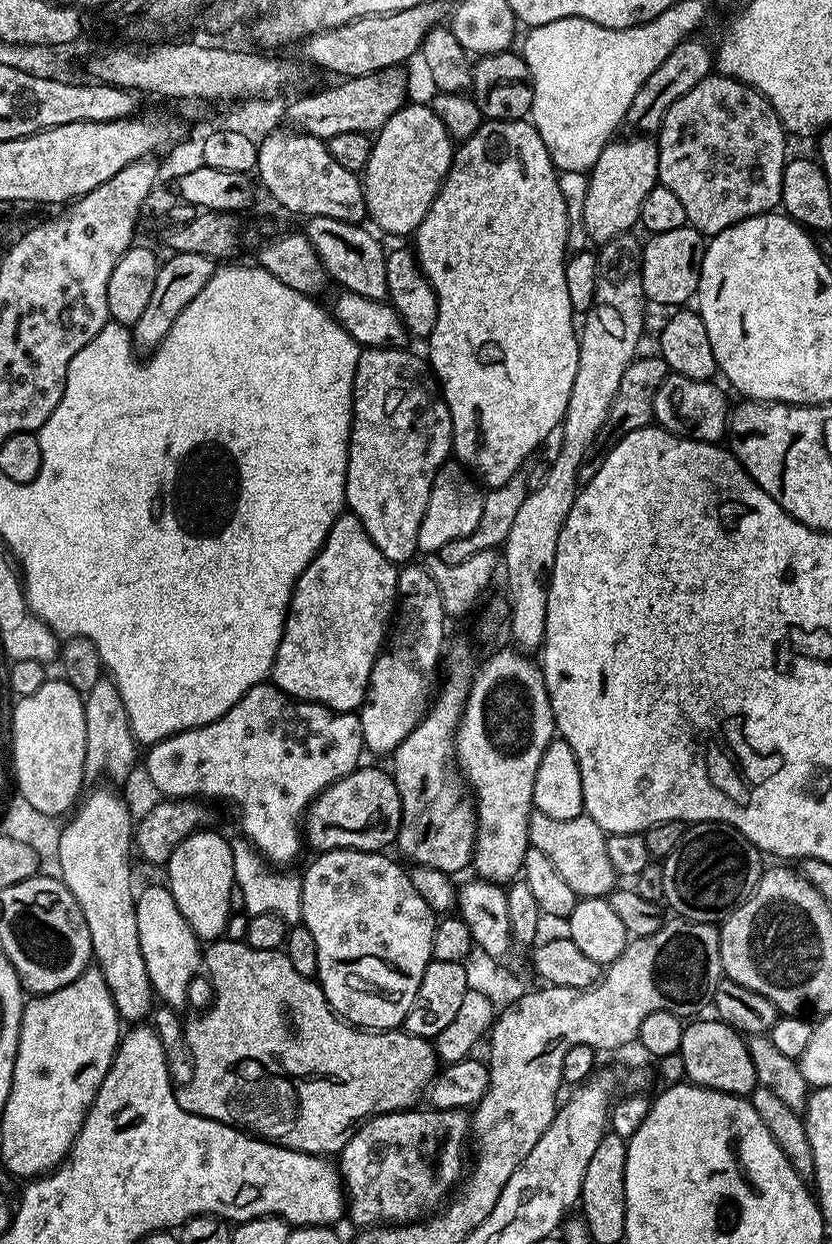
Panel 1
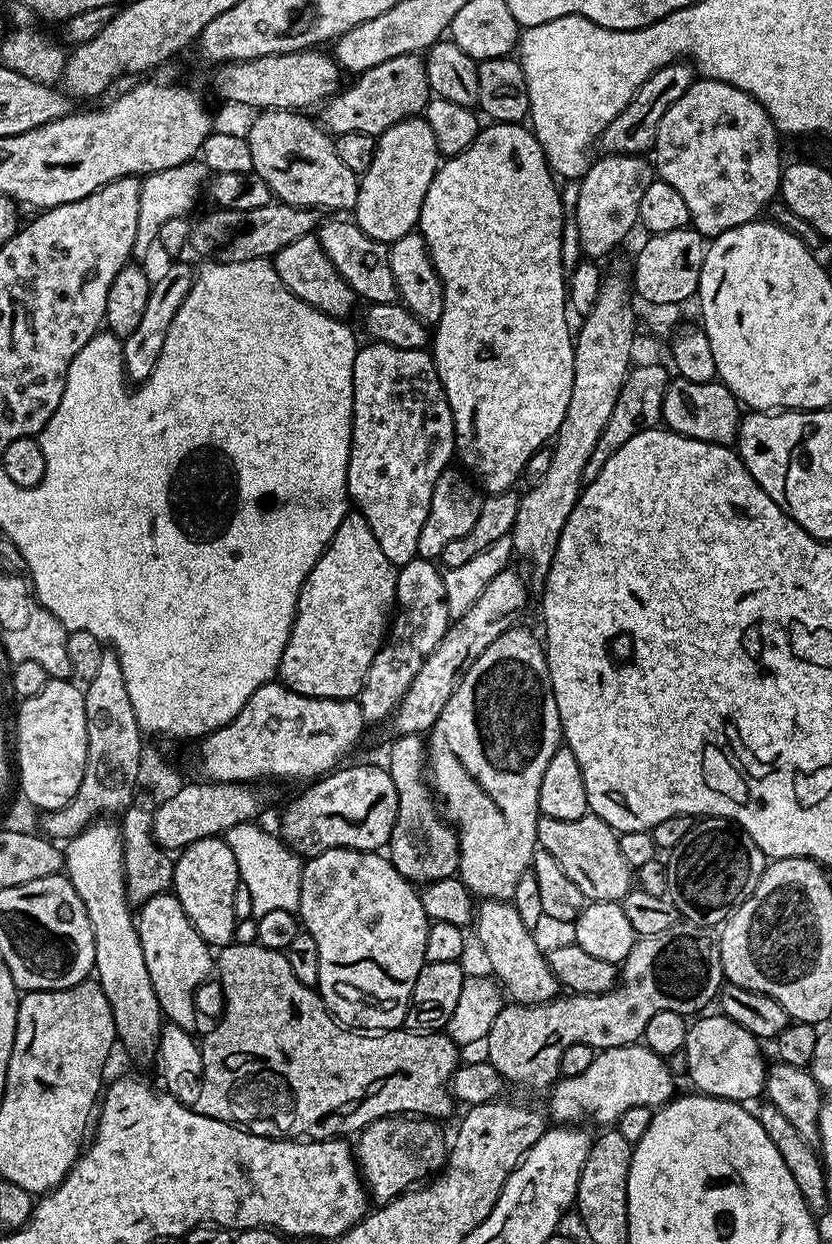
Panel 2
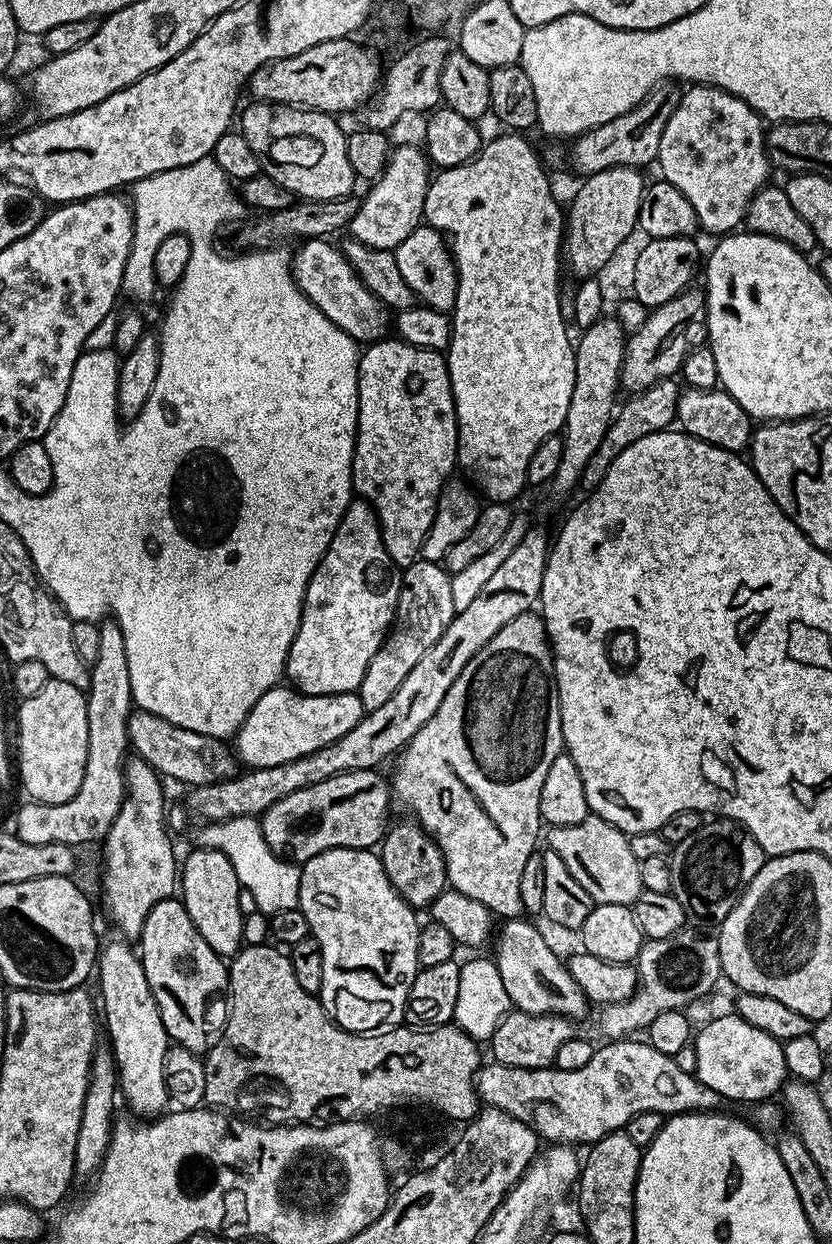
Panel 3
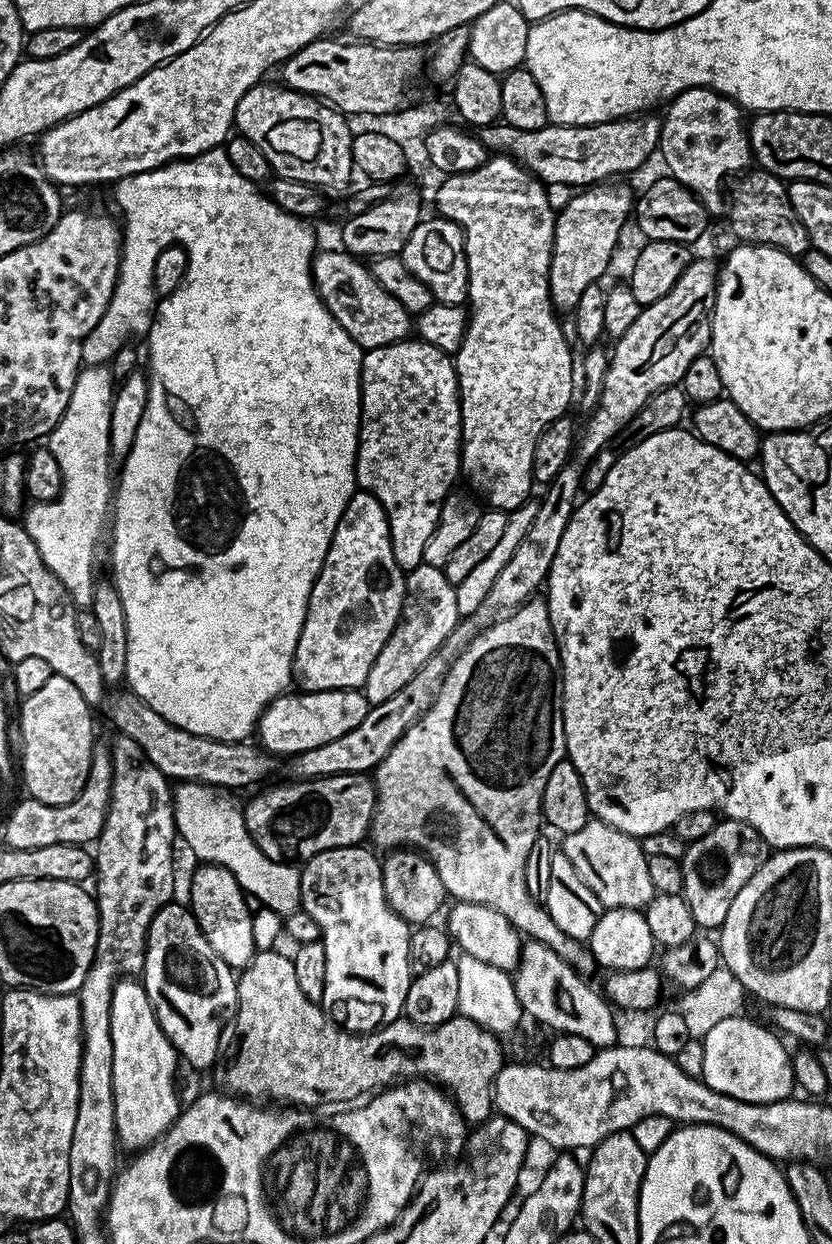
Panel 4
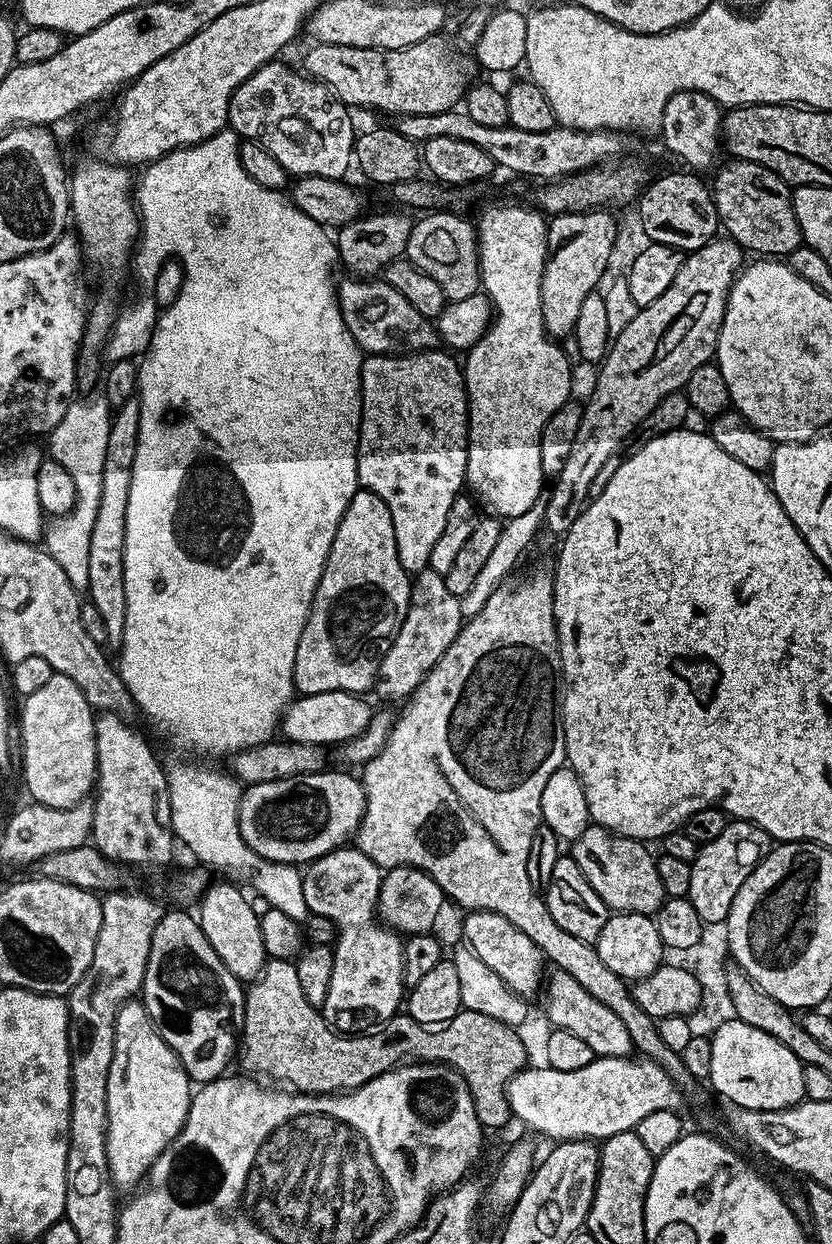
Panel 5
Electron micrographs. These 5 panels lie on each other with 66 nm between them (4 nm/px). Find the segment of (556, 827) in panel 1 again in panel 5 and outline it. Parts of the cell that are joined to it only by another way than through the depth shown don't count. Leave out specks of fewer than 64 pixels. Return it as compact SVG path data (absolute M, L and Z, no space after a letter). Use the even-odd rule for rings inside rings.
M589 826L571 845L570 854L574 862L578 862L578 870L584 875L586 882L590 882L598 898L602 898L602 902L607 904L613 913L633 912L652 916L664 905L666 897L662 888L662 878L658 878L656 856L648 853L648 848L647 843L631 840L629 836L618 836L614 832L609 832L607 828Z

